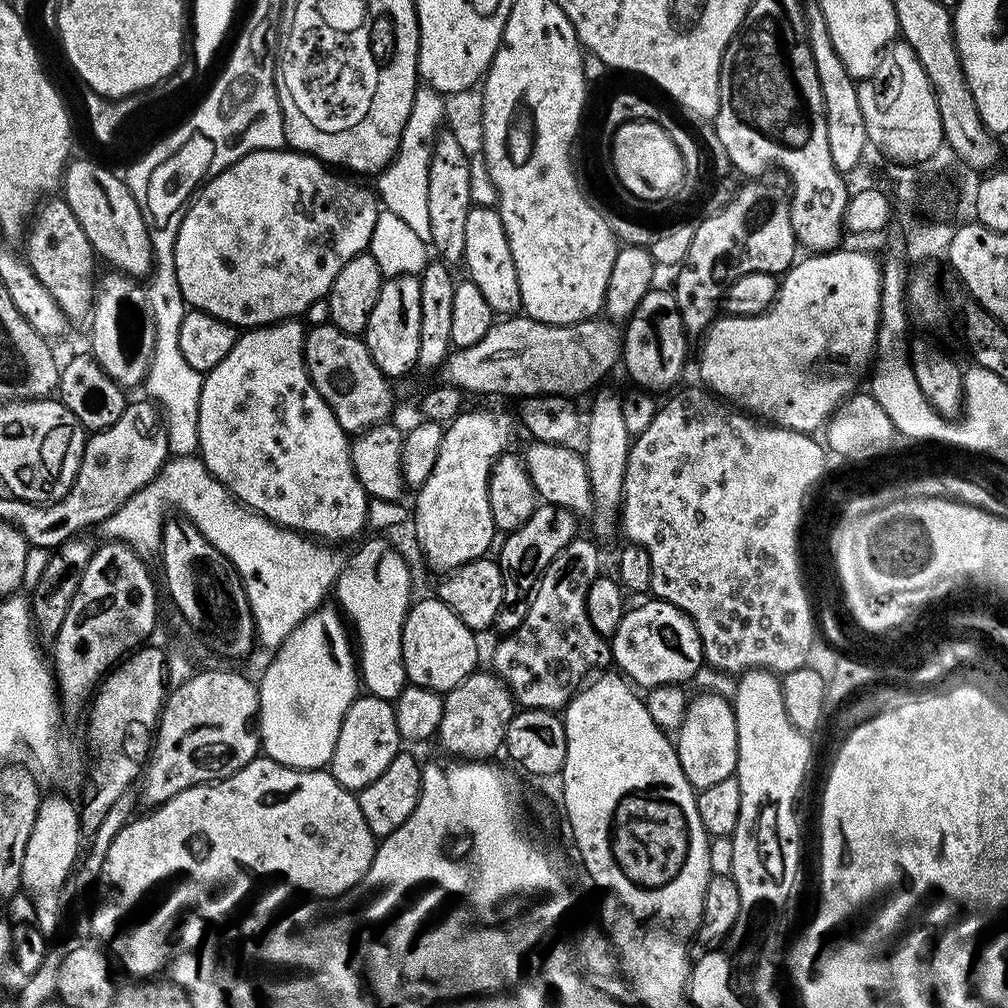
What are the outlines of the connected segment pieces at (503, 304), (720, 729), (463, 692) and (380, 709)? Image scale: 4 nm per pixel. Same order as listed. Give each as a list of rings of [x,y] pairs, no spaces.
[[[474,206],[466,214],[466,250],[462,268],[468,271],[465,272],[467,279],[482,290],[493,313],[516,314],[521,311],[518,270],[514,270],[514,254],[510,254],[510,242],[506,238],[504,223],[495,207]]]
[[[706,690],[706,698],[696,694],[691,700],[694,701],[694,706],[688,706],[685,710],[684,721],[679,726],[674,743],[686,778],[693,788],[699,790],[714,786],[714,782],[722,782],[722,778],[733,775],[736,771],[736,713],[729,701],[727,704],[712,690]]]
[[[477,670],[462,683],[445,693],[437,740],[450,756],[459,759],[488,760],[503,747],[505,728],[515,716],[516,703],[512,693],[495,673]]]
[[[360,694],[350,710],[346,710],[346,718],[342,718],[342,730],[338,730],[338,742],[334,742],[330,771],[344,788],[359,790],[374,782],[401,750],[402,739],[393,701],[383,695]]]

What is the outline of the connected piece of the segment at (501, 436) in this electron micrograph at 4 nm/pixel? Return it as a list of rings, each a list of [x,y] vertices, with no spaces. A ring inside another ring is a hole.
[[[480,408],[477,412],[471,412],[471,410],[465,410],[452,421],[451,424],[444,428],[444,437],[440,443],[440,453],[438,458],[434,462],[434,470],[430,470],[430,474],[426,478],[426,482],[415,493],[416,496],[416,508],[414,504],[414,516],[416,512],[416,540],[420,543],[420,548],[424,551],[424,556],[428,559],[428,564],[432,568],[437,568],[437,573],[447,574],[452,572],[458,566],[462,566],[466,562],[474,562],[475,560],[483,560],[489,555],[488,552],[498,540],[498,533],[496,531],[496,523],[494,518],[490,514],[490,502],[488,501],[488,474],[492,470],[492,462],[503,456],[505,452],[509,451],[510,444],[508,444],[508,435],[512,432],[512,420],[504,412],[491,412],[488,408]]]

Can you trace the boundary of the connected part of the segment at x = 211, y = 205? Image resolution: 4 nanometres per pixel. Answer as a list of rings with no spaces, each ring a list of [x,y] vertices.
[[[267,148],[261,152],[247,152],[238,162],[222,170],[212,177],[196,192],[191,204],[187,205],[181,228],[176,240],[176,270],[178,286],[185,300],[193,309],[217,316],[227,324],[239,326],[241,329],[259,328],[265,324],[278,324],[281,320],[291,320],[303,317],[303,312],[316,299],[327,297],[334,278],[338,278],[338,270],[350,262],[350,258],[369,251],[374,234],[374,222],[378,222],[381,209],[378,207],[378,197],[371,187],[363,188],[344,176],[328,169],[325,161],[295,150]]]

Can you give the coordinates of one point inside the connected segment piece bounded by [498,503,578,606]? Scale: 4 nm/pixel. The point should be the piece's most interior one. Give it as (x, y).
(528, 550)

